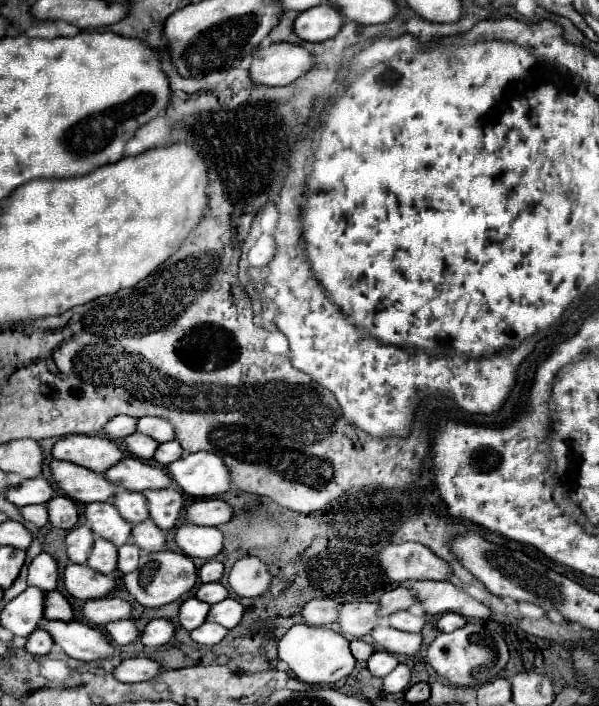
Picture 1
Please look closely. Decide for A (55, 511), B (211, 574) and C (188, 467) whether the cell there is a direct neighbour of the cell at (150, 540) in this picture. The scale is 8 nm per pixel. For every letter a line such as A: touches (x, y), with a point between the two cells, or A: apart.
A: apart
B: apart
C: apart

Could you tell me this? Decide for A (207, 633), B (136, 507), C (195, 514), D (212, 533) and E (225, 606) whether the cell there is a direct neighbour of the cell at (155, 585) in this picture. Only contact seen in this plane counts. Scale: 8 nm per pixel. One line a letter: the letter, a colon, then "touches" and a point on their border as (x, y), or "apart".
A: apart
B: apart
C: apart
D: touches (185, 554)
E: apart

